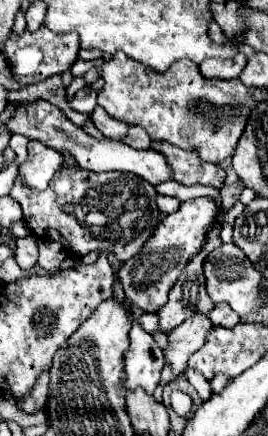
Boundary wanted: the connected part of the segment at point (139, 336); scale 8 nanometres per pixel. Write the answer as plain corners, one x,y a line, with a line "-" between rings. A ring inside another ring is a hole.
134,320
130,330
130,346
124,354
124,388
132,392
142,386
146,394
152,394
158,386
162,368
162,350
154,338

